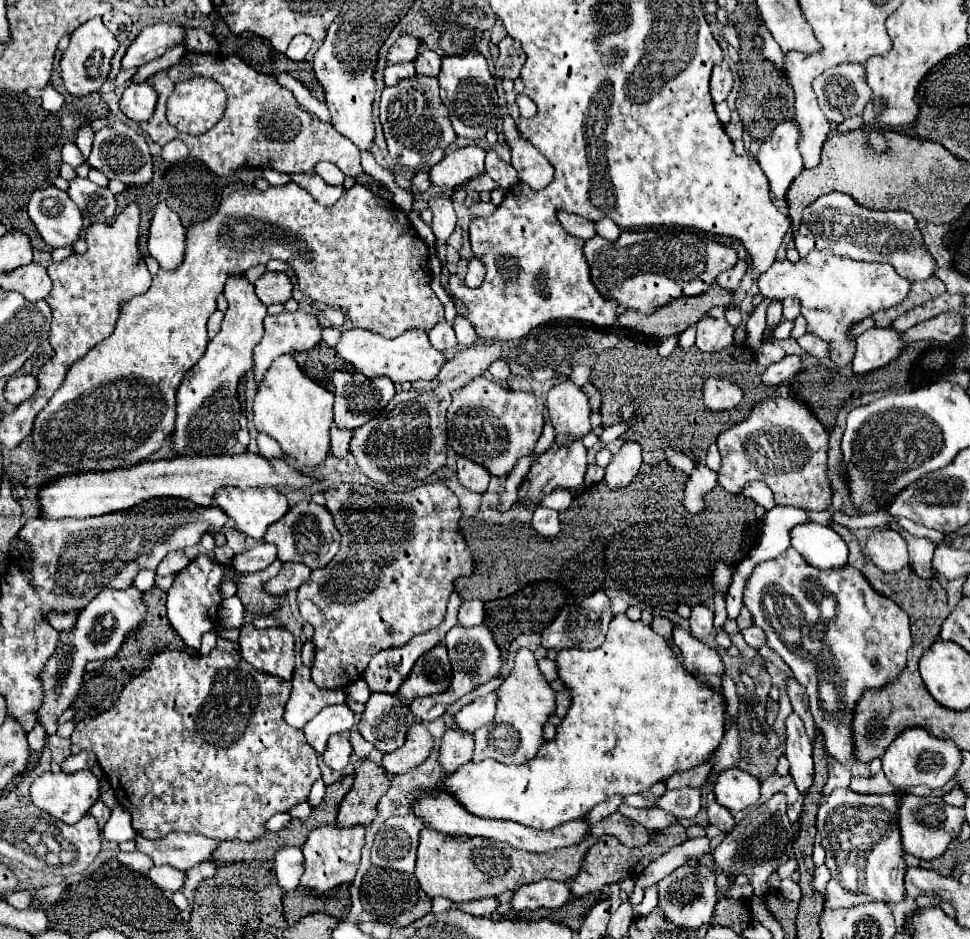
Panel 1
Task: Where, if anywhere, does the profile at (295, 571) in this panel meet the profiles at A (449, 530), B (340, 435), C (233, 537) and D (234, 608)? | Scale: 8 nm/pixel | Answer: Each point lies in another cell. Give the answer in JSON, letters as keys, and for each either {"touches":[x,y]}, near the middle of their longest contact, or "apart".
{"A":{"touches":[304,581]},"B":"apart","C":"apart","D":"apart"}

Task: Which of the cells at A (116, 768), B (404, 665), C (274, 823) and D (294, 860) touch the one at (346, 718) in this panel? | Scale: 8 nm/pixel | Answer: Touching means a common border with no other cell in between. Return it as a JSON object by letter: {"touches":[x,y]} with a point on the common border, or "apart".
{"A":{"touches":[308,743]},"B":"apart","C":"apart","D":"apart"}

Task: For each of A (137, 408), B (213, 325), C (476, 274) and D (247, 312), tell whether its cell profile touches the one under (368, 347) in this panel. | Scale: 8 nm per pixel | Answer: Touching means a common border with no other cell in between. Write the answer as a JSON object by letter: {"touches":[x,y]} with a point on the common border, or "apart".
{"A":{"touches":[389,337]},"B":"apart","C":"apart","D":"apart"}

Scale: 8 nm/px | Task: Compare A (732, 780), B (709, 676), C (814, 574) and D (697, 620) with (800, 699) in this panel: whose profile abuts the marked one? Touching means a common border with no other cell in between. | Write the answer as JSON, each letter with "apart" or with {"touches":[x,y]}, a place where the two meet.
{"A":"apart","B":"apart","C":{"touches":[809,703]},"D":"apart"}

